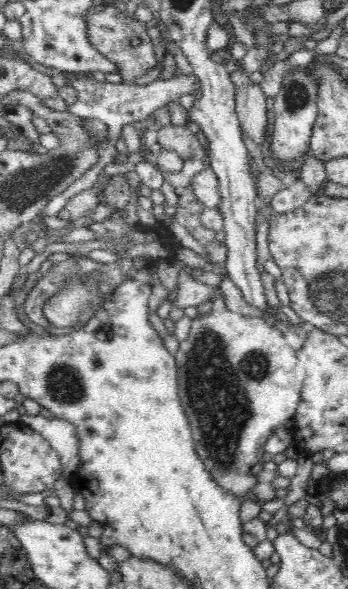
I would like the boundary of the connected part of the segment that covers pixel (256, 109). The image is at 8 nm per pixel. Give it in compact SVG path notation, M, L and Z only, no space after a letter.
M245 69L230 71L231 80L235 85L236 114L242 131L257 145L267 144L267 108L262 87L249 79L250 74Z

